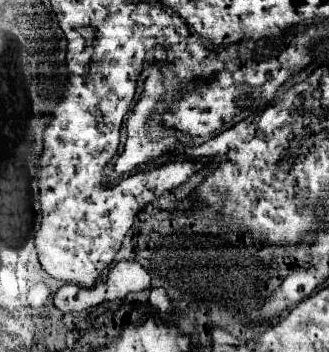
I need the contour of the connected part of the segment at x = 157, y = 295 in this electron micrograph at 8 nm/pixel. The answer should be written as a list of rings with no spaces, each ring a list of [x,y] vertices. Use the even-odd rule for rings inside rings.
[[[162,287],[160,289],[152,289],[150,301],[158,311],[170,311],[170,307],[172,307],[172,303],[170,303],[170,299],[168,299],[168,295],[166,295],[166,291]]]

